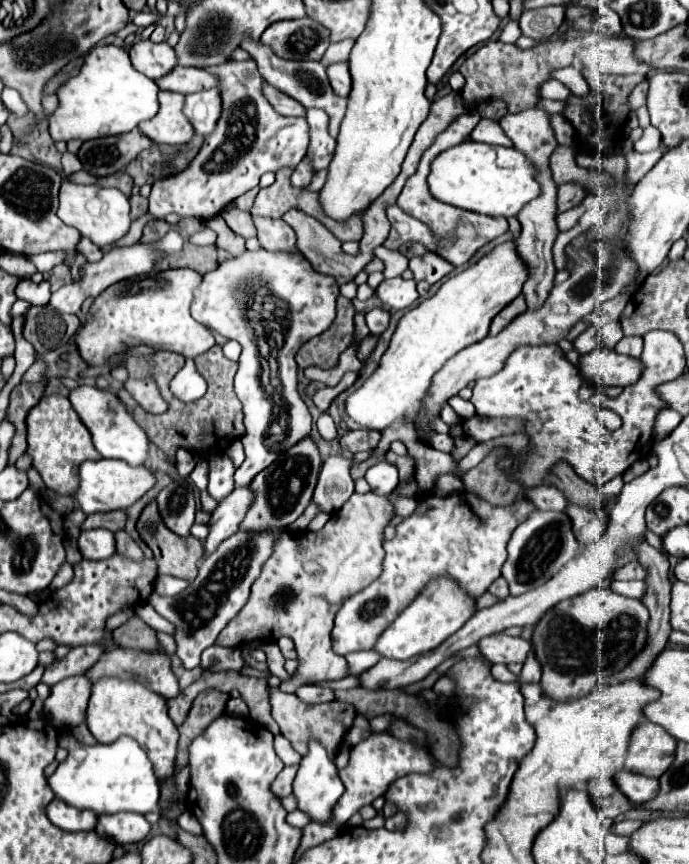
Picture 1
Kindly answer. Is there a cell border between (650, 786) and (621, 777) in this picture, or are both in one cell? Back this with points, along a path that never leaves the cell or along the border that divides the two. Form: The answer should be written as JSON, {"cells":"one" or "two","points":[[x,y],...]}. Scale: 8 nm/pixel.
{"cells":"one","points":[[635,781]]}

